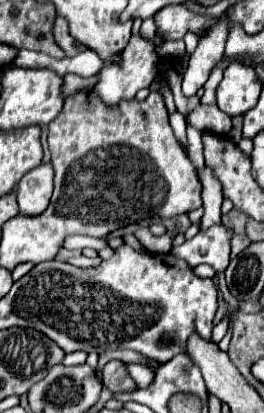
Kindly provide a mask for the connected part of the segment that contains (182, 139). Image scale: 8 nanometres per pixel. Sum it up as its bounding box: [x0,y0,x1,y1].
[169,111,187,149]

